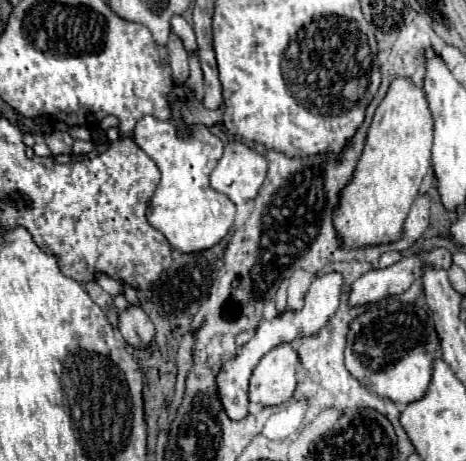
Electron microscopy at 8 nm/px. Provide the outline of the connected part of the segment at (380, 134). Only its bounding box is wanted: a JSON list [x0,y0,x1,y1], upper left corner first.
[333,78,433,248]

